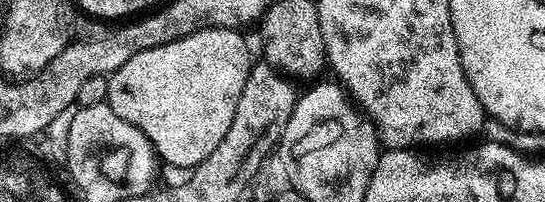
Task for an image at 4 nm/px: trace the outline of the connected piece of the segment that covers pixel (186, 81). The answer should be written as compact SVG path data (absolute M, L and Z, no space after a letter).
M210 27L129 57L109 76L106 103L121 121L129 121L145 133L162 162L193 169L217 149L233 125L233 112L252 66L253 58L238 30Z

